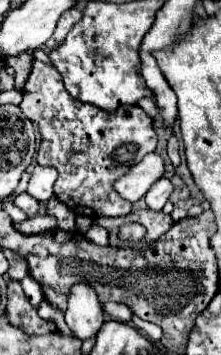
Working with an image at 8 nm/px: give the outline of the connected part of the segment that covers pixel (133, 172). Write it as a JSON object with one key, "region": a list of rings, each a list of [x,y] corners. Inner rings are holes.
{"region":[[[151,152],[139,164],[131,166],[131,170],[115,182],[115,190],[119,192],[121,198],[137,202],[163,174],[165,174],[163,158],[157,152]]]}

